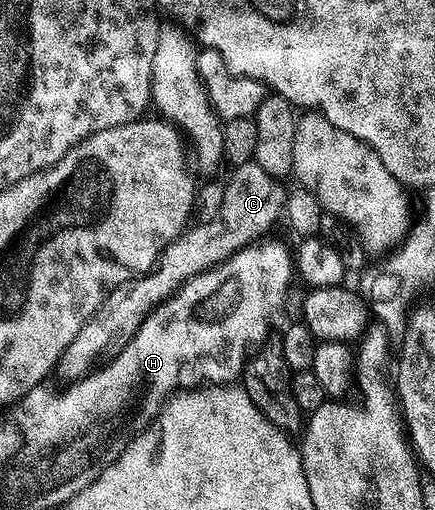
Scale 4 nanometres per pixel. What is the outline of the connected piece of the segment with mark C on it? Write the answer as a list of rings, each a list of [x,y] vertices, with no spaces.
[[[254,160],[234,167],[230,172],[231,179],[226,179],[225,200],[221,203],[221,212],[217,212],[217,220],[200,222],[184,230],[164,248],[150,272],[109,291],[95,315],[85,323],[81,332],[77,332],[77,336],[73,336],[69,348],[65,348],[59,357],[57,367],[57,374],[64,378],[64,383],[86,378],[100,365],[101,360],[123,350],[151,311],[156,310],[190,278],[204,274],[218,262],[252,245],[263,236],[258,234],[265,233],[275,221],[280,221],[285,197],[285,186],[280,179],[269,176]]]

